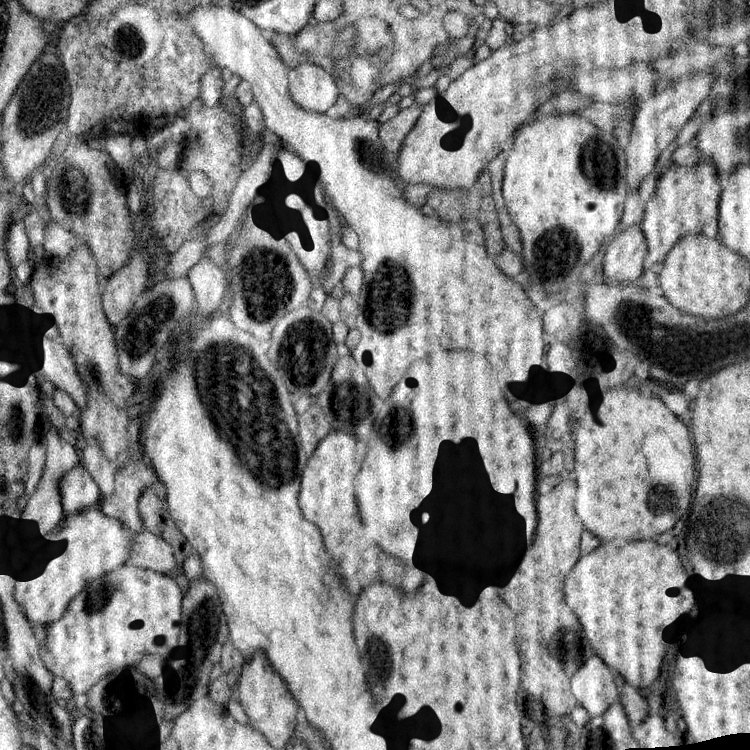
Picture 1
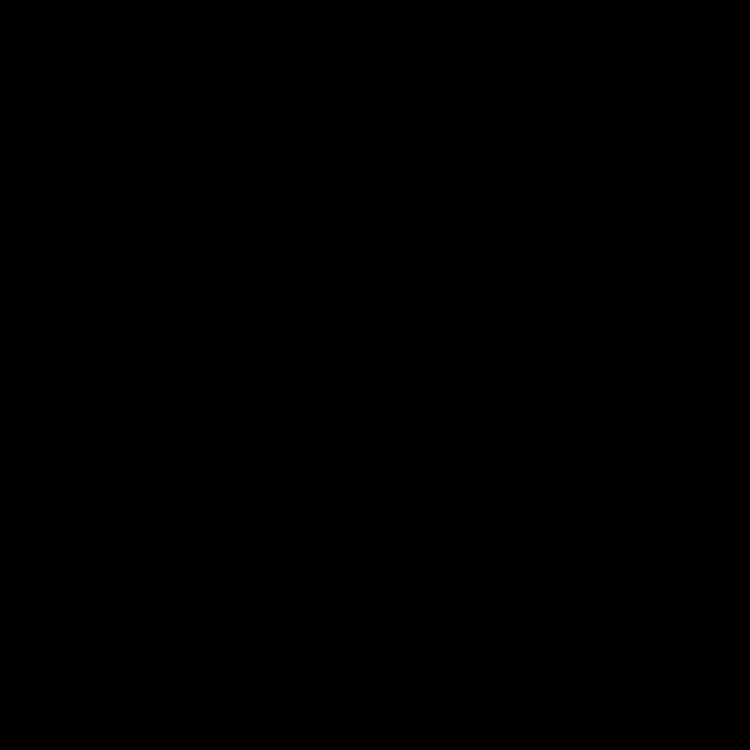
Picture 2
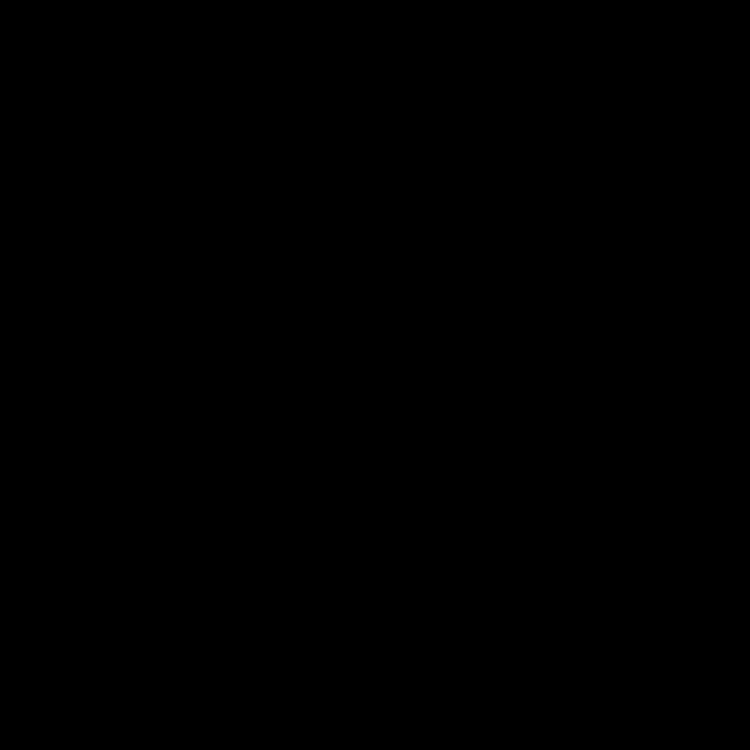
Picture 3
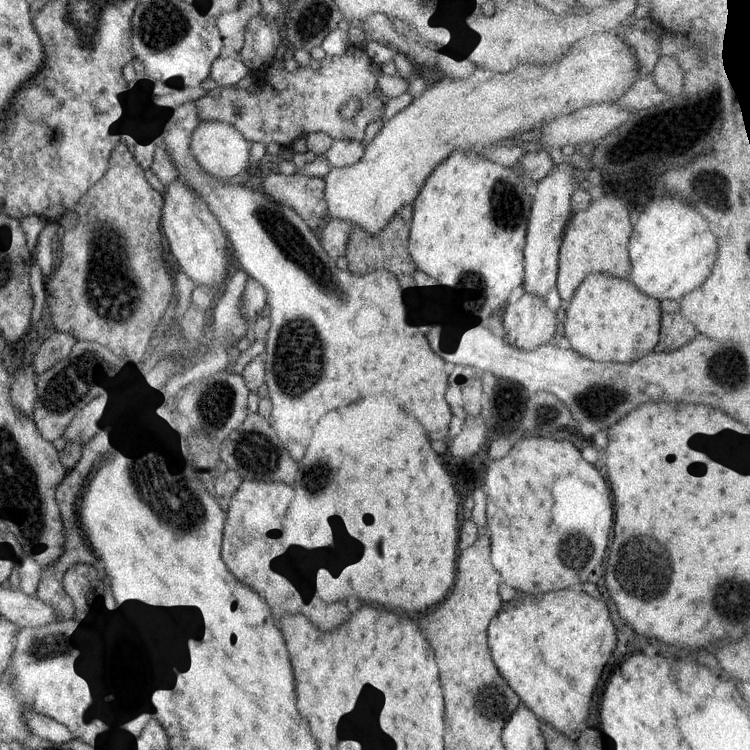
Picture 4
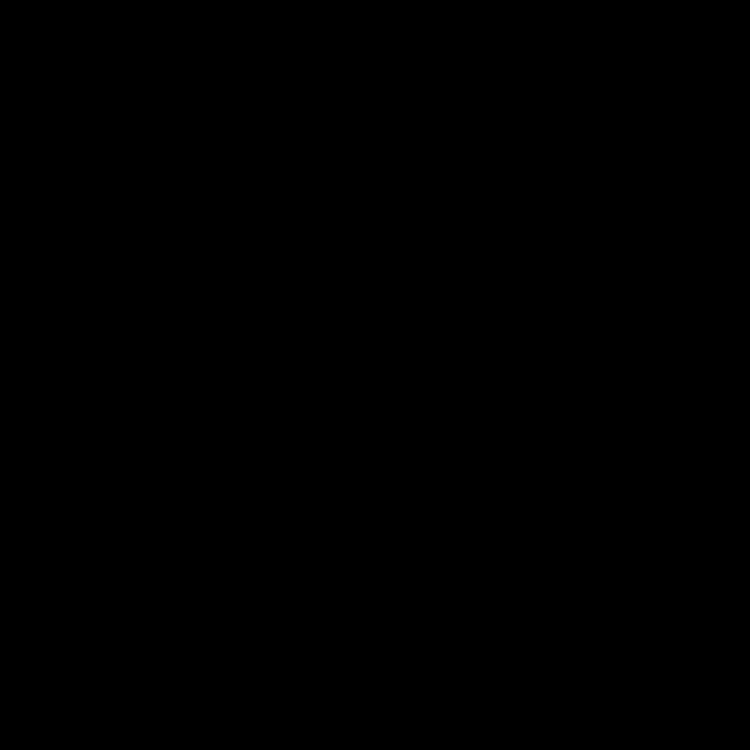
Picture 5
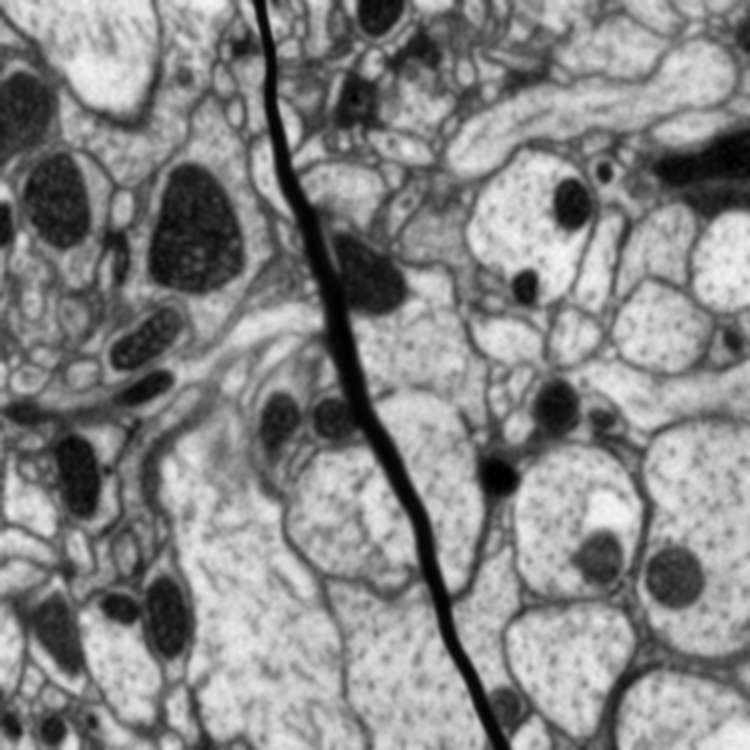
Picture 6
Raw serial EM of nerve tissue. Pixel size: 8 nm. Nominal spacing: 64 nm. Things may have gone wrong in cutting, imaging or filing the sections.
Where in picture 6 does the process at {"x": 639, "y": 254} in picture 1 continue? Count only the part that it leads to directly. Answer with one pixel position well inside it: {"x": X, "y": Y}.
{"x": 574, "y": 337}

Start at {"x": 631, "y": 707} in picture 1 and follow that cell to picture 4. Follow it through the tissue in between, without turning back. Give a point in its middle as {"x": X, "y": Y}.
{"x": 563, "y": 748}

